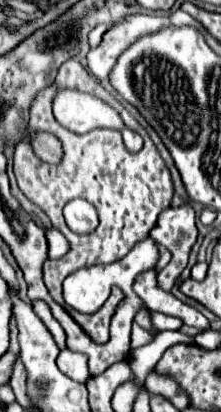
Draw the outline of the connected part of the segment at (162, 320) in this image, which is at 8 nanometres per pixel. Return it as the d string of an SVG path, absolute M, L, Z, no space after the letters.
M147 309L147 311L149 311L149 315L151 315L151 323L155 325L157 331L163 331L163 329L177 331L177 329L183 325L183 322L179 318L165 315L165 313L159 313L159 311L151 311L151 309Z

